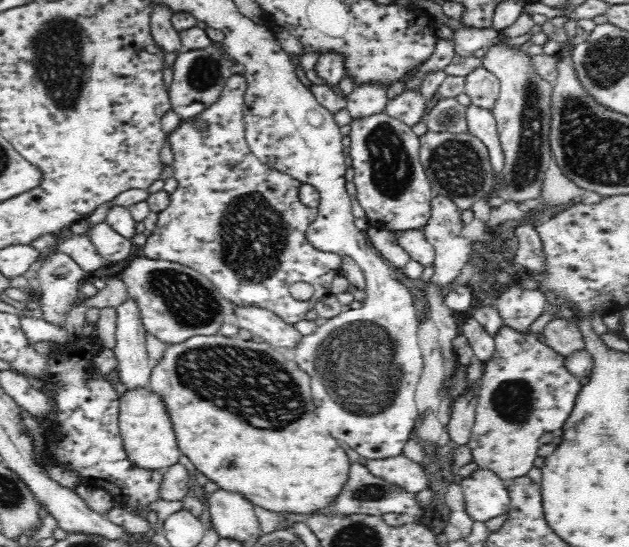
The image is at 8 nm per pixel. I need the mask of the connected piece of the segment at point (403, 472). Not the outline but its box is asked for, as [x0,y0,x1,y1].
[366,452,430,494]

